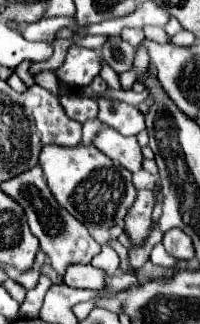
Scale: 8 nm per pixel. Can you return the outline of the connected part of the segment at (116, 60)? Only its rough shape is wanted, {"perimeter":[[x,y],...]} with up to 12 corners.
{"perimeter":[[108,37],[102,59],[116,71],[132,71],[136,47]]}

